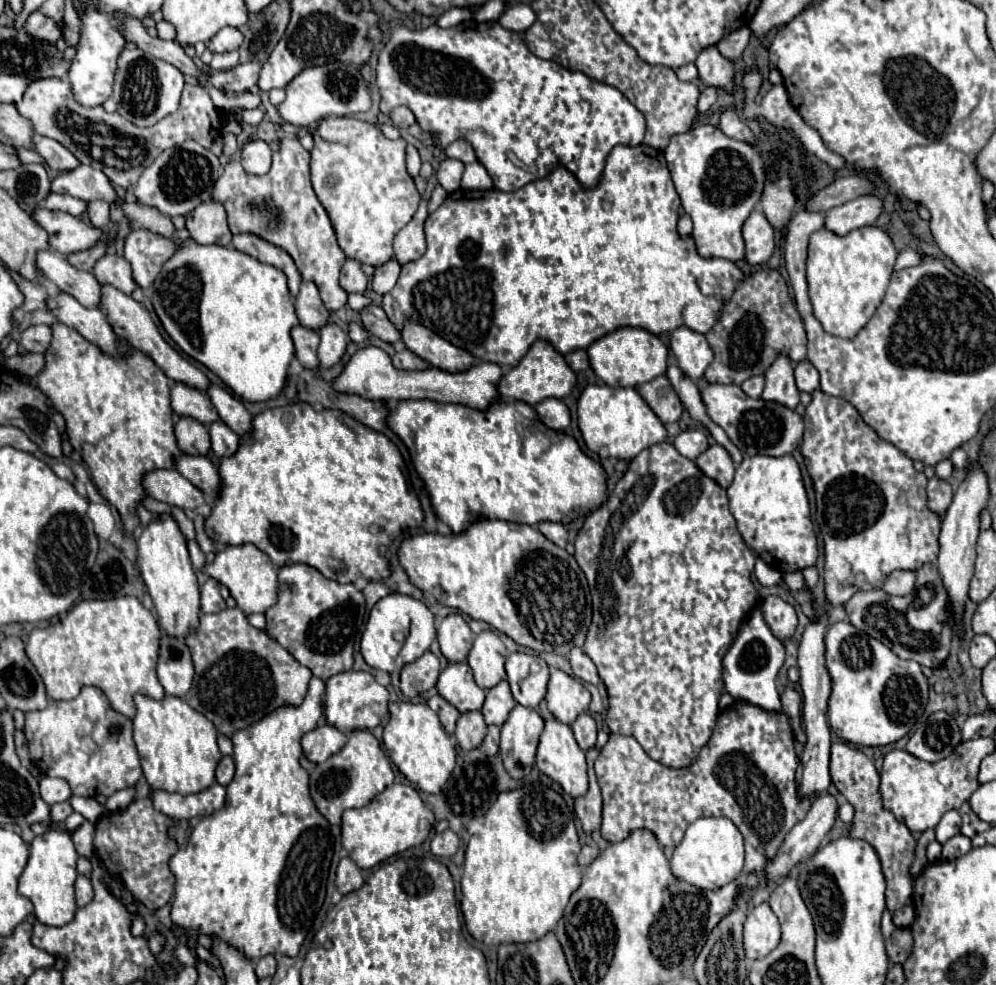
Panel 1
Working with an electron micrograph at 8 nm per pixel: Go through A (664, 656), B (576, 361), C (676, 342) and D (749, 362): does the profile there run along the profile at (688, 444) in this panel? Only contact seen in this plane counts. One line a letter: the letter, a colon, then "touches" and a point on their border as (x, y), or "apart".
A: touches (680, 453)
B: apart
C: apart
D: apart

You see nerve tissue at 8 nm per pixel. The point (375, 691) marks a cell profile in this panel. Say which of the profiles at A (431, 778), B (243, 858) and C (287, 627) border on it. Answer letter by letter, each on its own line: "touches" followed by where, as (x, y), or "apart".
A: touches (387, 712)
B: touches (323, 700)
C: touches (339, 673)

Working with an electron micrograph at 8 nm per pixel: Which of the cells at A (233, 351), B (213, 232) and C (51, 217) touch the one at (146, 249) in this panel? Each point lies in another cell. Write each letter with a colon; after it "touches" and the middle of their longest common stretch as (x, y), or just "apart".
A: touches (162, 266)
B: apart
C: apart

